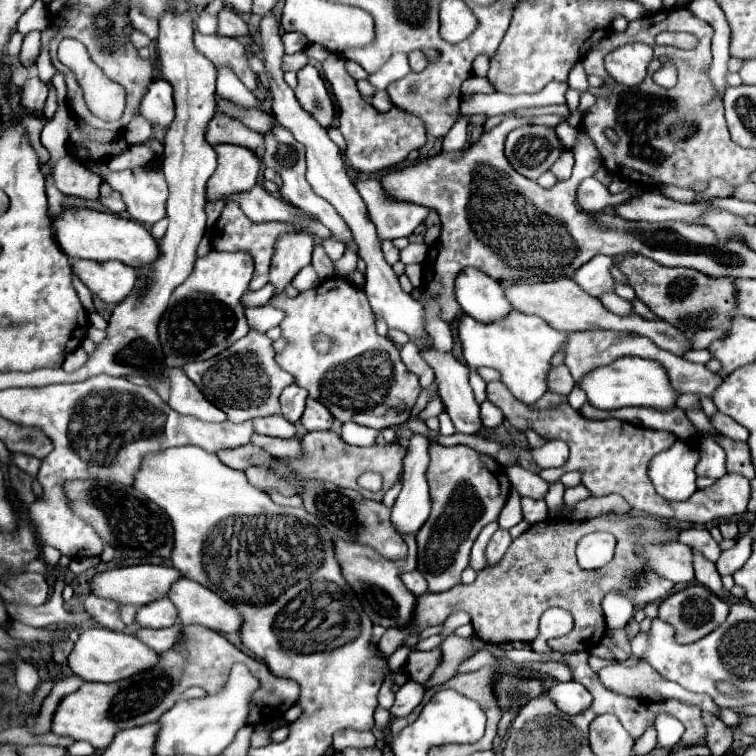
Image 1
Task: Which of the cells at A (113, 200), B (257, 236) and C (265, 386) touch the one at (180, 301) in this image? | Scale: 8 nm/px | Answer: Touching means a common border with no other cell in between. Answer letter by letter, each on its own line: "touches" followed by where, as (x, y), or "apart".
A: apart
B: touches (246, 252)
C: touches (218, 353)

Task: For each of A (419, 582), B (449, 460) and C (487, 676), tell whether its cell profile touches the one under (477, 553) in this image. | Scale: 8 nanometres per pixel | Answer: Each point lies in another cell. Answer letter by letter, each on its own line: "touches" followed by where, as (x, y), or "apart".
A: apart
B: touches (476, 539)
C: apart

